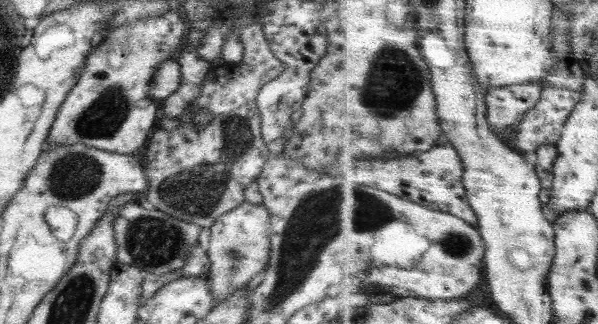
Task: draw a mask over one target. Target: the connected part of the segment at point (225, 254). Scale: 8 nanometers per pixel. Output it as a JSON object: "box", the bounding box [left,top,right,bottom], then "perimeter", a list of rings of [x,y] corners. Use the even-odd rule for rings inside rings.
{"box":[205,201,271,307],"perimeter":[[[244,201],[240,206],[219,216],[207,230],[205,251],[210,266],[210,285],[214,307],[244,288],[269,261],[271,222],[263,203]]]}

